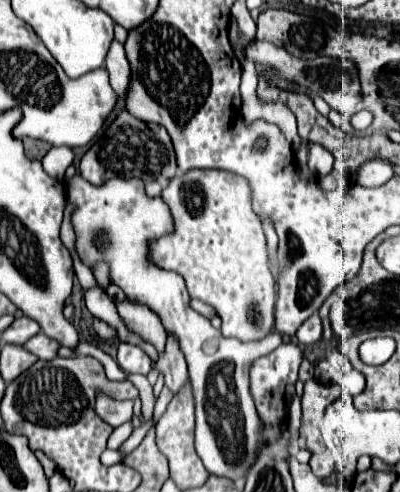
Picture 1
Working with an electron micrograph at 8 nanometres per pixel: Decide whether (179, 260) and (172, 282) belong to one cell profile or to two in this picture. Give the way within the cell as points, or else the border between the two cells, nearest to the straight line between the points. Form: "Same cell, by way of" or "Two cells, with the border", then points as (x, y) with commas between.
Two cells, with the border (151, 258), (154, 260), (154, 263), (158, 264), (161, 268), (178, 272), (184, 278), (184, 283), (186, 283), (190, 299)

